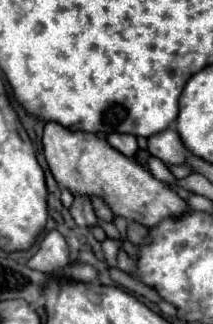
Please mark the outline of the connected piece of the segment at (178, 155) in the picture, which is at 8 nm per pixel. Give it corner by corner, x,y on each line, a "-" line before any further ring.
173,126
169,130
149,138
149,152
151,152
151,156
159,158
167,166
185,164
187,156
189,156
189,150
181,142
181,136
177,134
177,130

